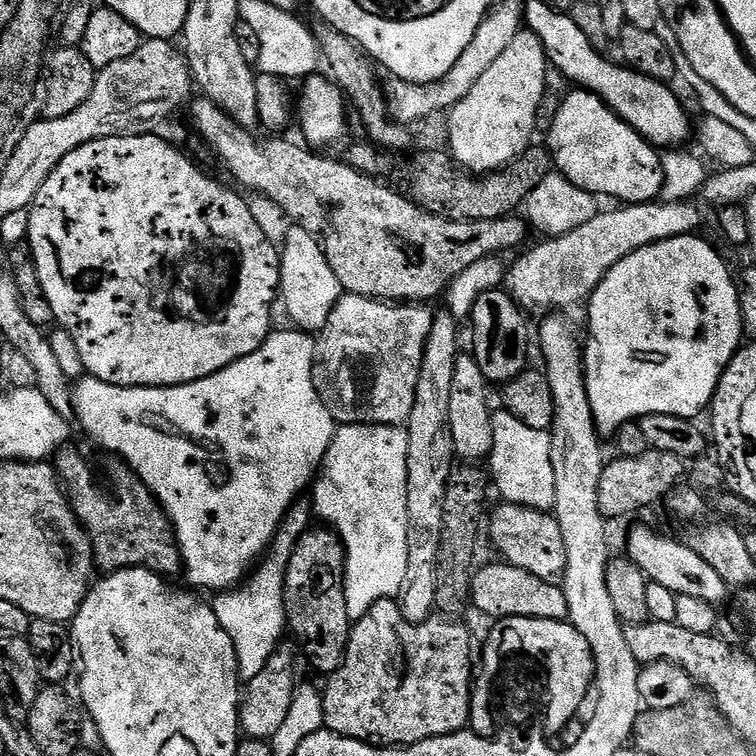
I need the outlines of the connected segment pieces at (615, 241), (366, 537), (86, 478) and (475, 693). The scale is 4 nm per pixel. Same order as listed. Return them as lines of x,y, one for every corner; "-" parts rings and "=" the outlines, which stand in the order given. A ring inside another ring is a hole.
653,202
650,204
625,204
616,206
613,212
600,210
590,222
570,231
565,236
551,237
544,243
522,255
507,269
505,287
513,300
526,310
536,306
544,310
568,310
571,304
587,301
605,274
622,258
634,254
651,244
669,240
675,236
691,236
700,224
700,212
692,202
=
342,424
324,455
324,463
314,481
310,499
314,512
344,543
344,589
346,610
353,622
361,620
374,606
383,600
399,597
402,582
406,578
406,554
408,553
408,467
406,446
408,433
400,426
377,424
=
60,450
54,456
54,467
60,476
60,483
64,485
68,501
72,504
74,514
79,518
80,524
88,531
92,540
94,564
97,569
104,568
105,573
118,572
121,568
143,568
151,572
158,572
165,578
172,578
175,572
182,568
180,546
176,543
176,532
172,529
172,519
164,513
162,507
153,492
136,477
135,472
124,470
124,473
116,480
112,488
112,496
96,481
92,468
84,456
76,452
=
510,618
491,626
484,669
479,669
479,683
472,689
471,731
490,740
497,735
496,723
503,716
528,720
540,712
543,731
559,734
568,722
577,719
578,706
594,688
596,663
586,638
563,620

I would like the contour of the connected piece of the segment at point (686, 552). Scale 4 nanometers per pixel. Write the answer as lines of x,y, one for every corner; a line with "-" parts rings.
636,528
629,534
626,555
644,571
651,583
666,586
666,590
677,596
698,598
702,602
720,606
728,592
730,593
729,584
722,582
722,578
718,578
715,570
692,547
687,543
679,544
676,540
667,540
652,528

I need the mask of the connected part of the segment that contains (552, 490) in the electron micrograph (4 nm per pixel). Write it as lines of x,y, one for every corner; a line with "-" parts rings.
503,408
492,415
494,446
488,459
490,478
503,501
524,508
553,511
557,502
557,478
550,450
552,438
549,431
534,430

